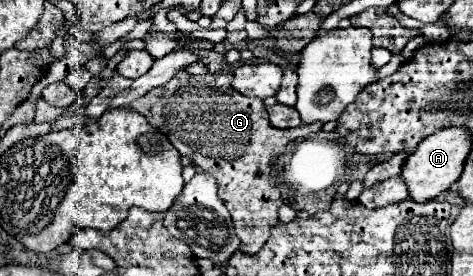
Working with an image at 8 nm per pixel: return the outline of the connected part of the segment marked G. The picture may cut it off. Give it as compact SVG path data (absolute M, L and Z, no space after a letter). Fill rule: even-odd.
M179 72L175 80L169 80L163 88L155 88L147 92L147 96L141 96L139 100L131 102L129 106L143 114L151 126L159 128L171 144L185 156L191 156L193 164L205 172L209 172L219 186L219 198L225 202L227 210L231 212L231 220L235 226L235 232L241 240L241 252L245 254L257 254L263 244L269 238L269 230L279 222L277 210L283 204L281 192L273 184L273 176L277 176L277 158L285 152L287 144L299 138L307 138L309 134L315 134L321 130L323 124L299 124L295 128L279 130L273 128L267 120L267 110L263 106L263 100L255 100L249 96L239 96L231 92L231 76L227 72L219 74L205 74L205 76L191 76L187 72Z

